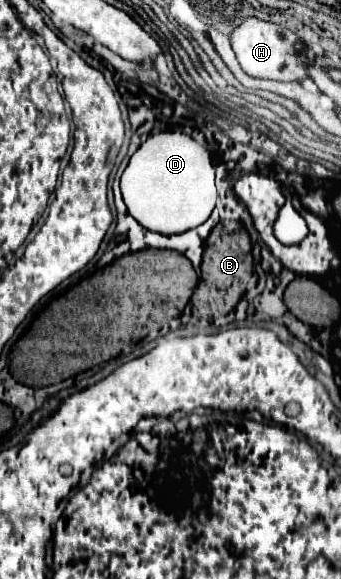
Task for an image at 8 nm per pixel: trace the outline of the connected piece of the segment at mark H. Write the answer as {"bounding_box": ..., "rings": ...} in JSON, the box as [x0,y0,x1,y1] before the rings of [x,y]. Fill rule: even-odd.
{"bounding_box":[230,16,306,82],"rings":[[[248,16],[240,26],[232,30],[230,40],[232,40],[232,50],[236,52],[236,58],[246,74],[256,78],[282,80],[282,82],[294,82],[298,78],[306,78],[304,72],[306,56],[302,50],[302,40],[292,30]]]}

